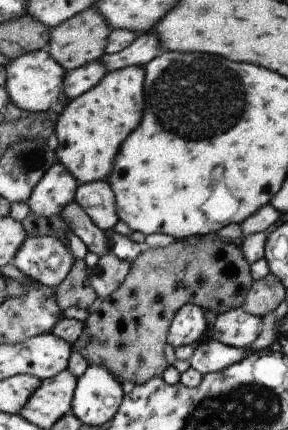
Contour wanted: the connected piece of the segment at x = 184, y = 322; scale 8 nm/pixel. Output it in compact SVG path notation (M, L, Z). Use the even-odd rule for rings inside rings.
M184 304L172 317L165 336L165 344L172 347L195 346L205 329L204 312L194 304Z

